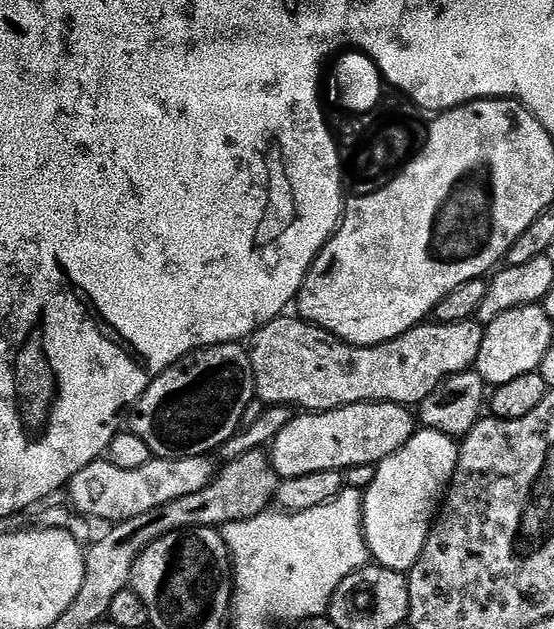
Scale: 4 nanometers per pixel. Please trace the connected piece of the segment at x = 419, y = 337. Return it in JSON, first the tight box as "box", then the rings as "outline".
{"box":[247,319,485,413],"outline":[[[433,319],[387,343],[349,345],[317,325],[268,321],[252,334],[248,342],[247,364],[256,400],[258,397],[269,407],[284,405],[315,413],[368,401],[417,407],[446,377],[476,366],[484,334],[485,326],[477,319],[461,322]]]}

